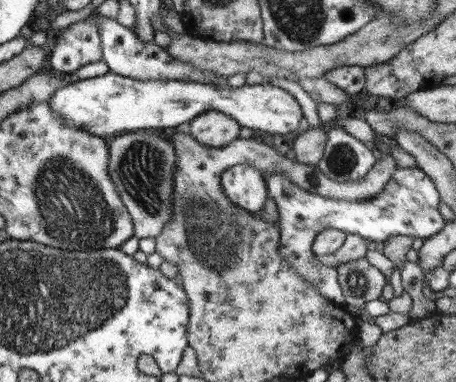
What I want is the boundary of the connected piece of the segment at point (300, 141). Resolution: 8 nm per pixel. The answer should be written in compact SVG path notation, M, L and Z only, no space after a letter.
M304 127L291 139L294 142L292 150L298 162L307 165L317 165L320 162L326 146L324 128Z

